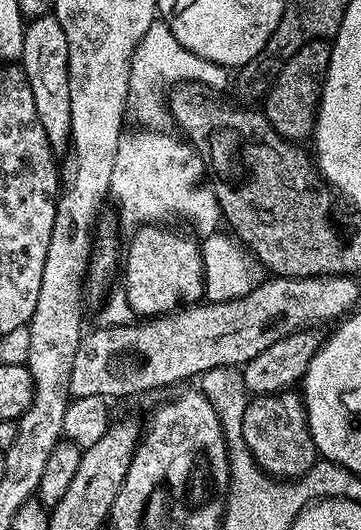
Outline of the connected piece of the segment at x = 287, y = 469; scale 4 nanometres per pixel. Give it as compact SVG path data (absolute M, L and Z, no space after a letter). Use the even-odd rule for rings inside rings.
M296 390L249 399L242 414L242 438L258 467L273 478L305 476L318 459L304 401Z

